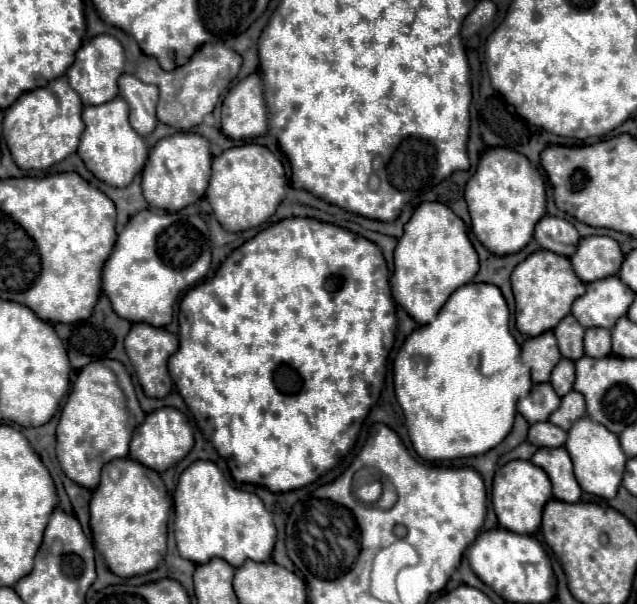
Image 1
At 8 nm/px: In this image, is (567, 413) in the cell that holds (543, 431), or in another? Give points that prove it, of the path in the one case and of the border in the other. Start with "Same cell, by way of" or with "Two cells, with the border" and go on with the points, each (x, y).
Two cells, with the border (549, 420), (551, 423), (553, 423), (553, 425), (558, 425), (559, 427), (561, 427), (561, 429), (564, 429), (566, 432), (568, 432)

